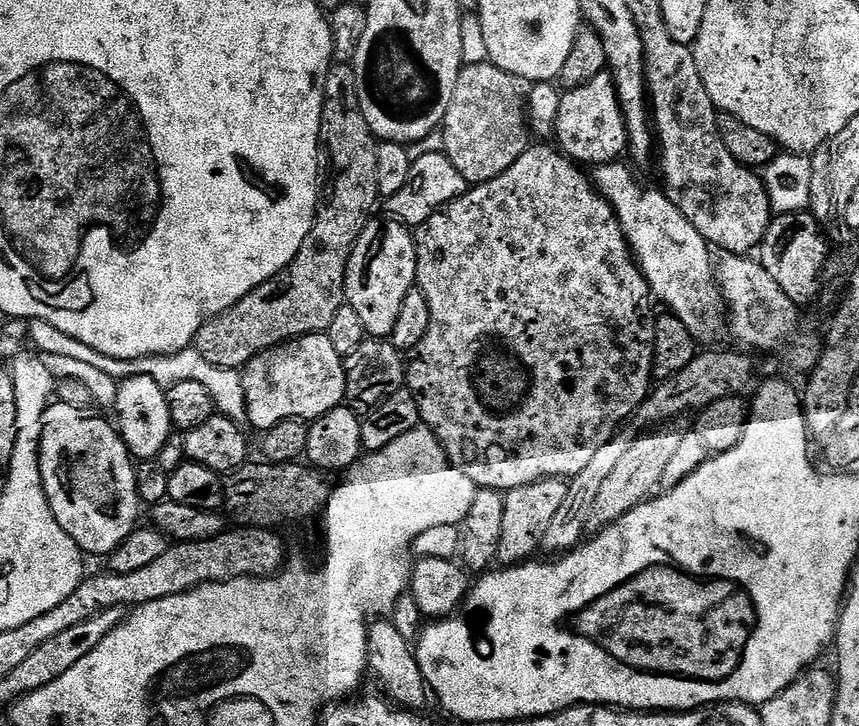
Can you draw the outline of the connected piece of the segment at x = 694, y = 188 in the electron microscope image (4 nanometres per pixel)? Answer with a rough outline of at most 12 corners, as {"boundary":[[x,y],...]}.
{"boundary":[[647,33],[668,197],[709,245],[755,253],[763,175],[722,142],[695,51]]}

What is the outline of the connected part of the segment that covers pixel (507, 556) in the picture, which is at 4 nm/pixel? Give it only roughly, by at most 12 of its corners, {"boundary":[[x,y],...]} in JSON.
{"boundary":[[539,480],[503,493],[496,560],[533,559],[569,481]]}

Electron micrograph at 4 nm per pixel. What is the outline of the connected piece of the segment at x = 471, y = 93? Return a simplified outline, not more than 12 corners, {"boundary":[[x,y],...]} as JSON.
{"boundary":[[494,62],[461,68],[442,151],[472,186],[530,147],[526,96]]}

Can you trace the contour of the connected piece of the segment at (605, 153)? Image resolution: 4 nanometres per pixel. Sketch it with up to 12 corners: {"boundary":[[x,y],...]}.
{"boundary":[[611,71],[560,97],[554,140],[581,165],[619,161],[628,124]]}

